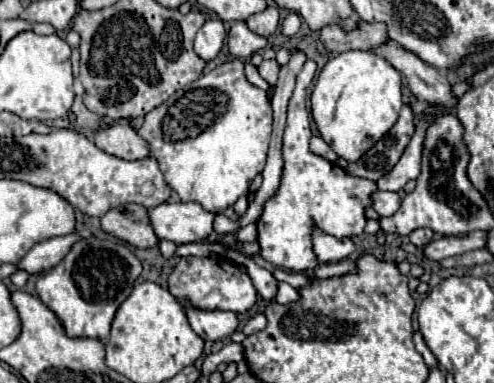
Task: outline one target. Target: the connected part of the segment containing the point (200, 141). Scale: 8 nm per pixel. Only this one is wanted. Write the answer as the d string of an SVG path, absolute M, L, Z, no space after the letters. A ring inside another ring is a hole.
M230 60L172 94L172 98L156 106L156 110L148 112L144 124L136 132L148 142L150 154L158 160L166 184L174 188L180 200L200 202L204 210L212 210L214 214L218 214L224 212L228 206L234 206L240 196L248 194L254 176L264 170L272 132L272 108L268 102L268 94L246 80L244 62Z

